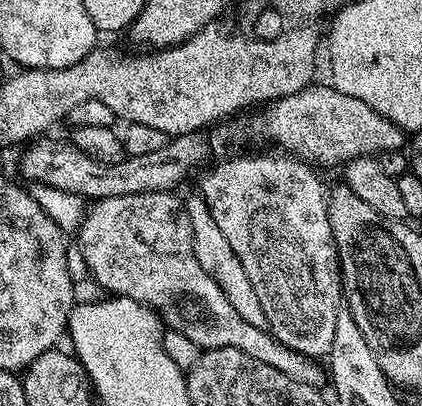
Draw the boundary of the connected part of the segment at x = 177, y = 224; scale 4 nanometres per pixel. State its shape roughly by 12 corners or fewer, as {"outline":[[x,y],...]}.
{"outline":[[176,193],[96,199],[88,277],[199,348],[299,384],[326,371],[247,324],[195,260]]}

